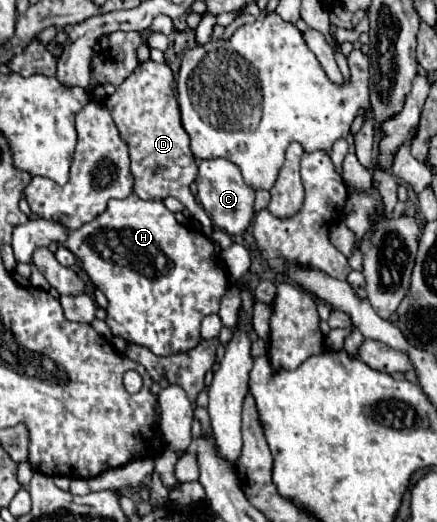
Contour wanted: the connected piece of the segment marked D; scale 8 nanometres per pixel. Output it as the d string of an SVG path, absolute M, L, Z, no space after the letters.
M153 60L141 62L117 90L105 100L107 110L119 130L121 140L129 148L131 174L133 174L133 194L141 200L165 200L173 196L181 200L189 214L203 224L203 234L209 236L213 230L211 218L195 202L189 186L197 178L195 156L189 148L189 134L181 124L181 114L177 98L173 92L173 72L167 64L157 64Z

